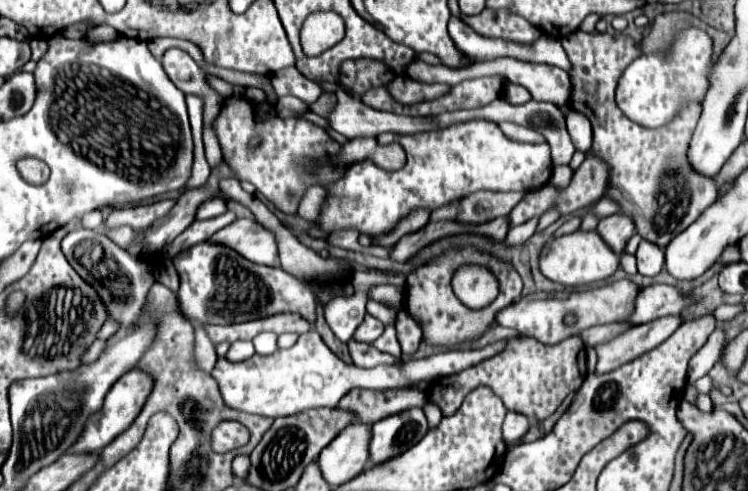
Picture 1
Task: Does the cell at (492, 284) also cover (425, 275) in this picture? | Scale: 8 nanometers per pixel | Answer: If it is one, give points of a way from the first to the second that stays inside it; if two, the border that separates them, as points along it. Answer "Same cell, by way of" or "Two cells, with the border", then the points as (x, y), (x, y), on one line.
Two cells, with the border (473, 310), (485, 308), (498, 297), (500, 284), (497, 276), (488, 267), (477, 264), (464, 264), (456, 270), (451, 283)

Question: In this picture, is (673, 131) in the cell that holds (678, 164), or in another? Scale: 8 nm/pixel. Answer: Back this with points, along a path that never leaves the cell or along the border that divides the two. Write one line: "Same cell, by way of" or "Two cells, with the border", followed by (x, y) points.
Same cell, by way of (672, 148)

